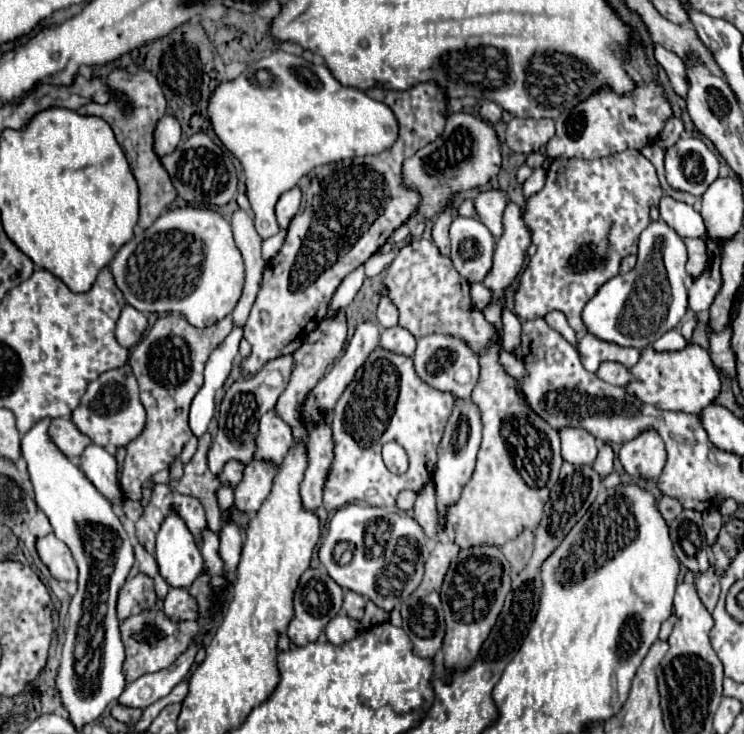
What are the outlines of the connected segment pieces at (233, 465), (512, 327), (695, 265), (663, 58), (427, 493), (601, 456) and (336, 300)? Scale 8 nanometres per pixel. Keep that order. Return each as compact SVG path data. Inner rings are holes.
M231 460L227 466L225 466L225 470L221 472L221 482L229 482L231 486L237 486L239 484L239 478L243 478L243 466L239 464L239 462L235 462L235 460Z
M503 308L501 320L503 320L503 348L507 352L511 352L515 346L519 346L521 322L519 322L519 318L509 308Z
M685 238L683 242L687 246L687 256L689 256L689 260L687 260L687 272L691 276L701 274L703 266L707 266L707 254L705 254L703 240L699 240L699 238Z
M655 46L655 58L657 62L665 68L673 90L681 96L687 98L687 90L689 90L689 82L687 82L687 72L685 72L685 64L677 54L671 54L669 50L665 50L663 46Z
M427 482L415 498L413 506L413 518L421 524L425 534L435 538L439 530L435 530L435 492L433 492L433 482Z
M603 444L603 446L599 448L599 454L597 454L595 462L593 462L593 468L595 468L595 472L599 474L601 480L605 480L605 478L613 472L613 458L615 458L615 456L613 456L611 446Z
M359 266L359 268L355 268L355 270L341 282L341 286L337 288L337 292L333 294L333 300L331 300L331 304L329 304L327 318L333 318L341 308L347 308L347 306L353 302L353 298L355 298L355 294L359 292L363 280L365 280L363 266Z

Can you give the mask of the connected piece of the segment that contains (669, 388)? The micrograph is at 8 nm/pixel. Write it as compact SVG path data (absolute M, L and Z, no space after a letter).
M689 344L675 354L659 354L653 348L647 348L643 350L643 358L639 358L639 362L631 368L631 374L635 374L635 380L631 382L631 386L627 386L627 390L659 410L681 410L697 414L699 410L703 410L703 406L709 406L721 392L719 372L709 352L695 344Z

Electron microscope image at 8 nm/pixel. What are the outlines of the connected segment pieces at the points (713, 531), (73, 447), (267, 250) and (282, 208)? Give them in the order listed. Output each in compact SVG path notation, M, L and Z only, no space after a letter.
M709 510L703 514L703 530L707 536L709 548L717 542L717 534L719 534L721 526L723 526L723 520L721 520L721 514L717 510Z
M53 418L49 434L67 458L81 456L81 452L91 444L91 438L79 432L79 428L73 424L71 418Z
M279 230L275 236L265 238L263 244L261 244L261 254L263 254L263 258L265 258L265 260L273 258L273 256L279 252L283 240L285 240L285 230Z
M291 188L289 192L281 194L275 206L275 214L277 214L277 222L281 228L287 228L291 218L299 212L299 204L301 204L301 190L299 188Z

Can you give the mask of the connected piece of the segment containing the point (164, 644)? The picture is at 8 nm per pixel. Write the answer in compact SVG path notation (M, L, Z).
M147 608L139 614L125 618L119 630L125 646L123 674L127 682L133 682L143 674L169 668L189 648L189 644L199 632L199 624L195 620L171 620L161 608Z

